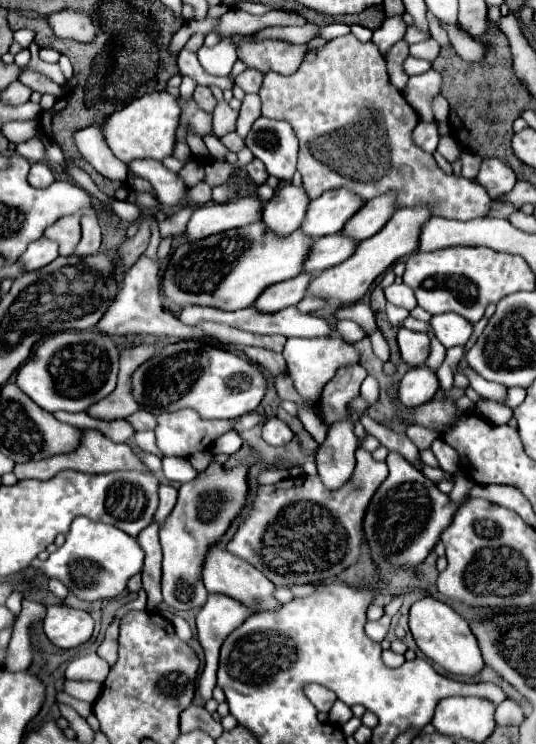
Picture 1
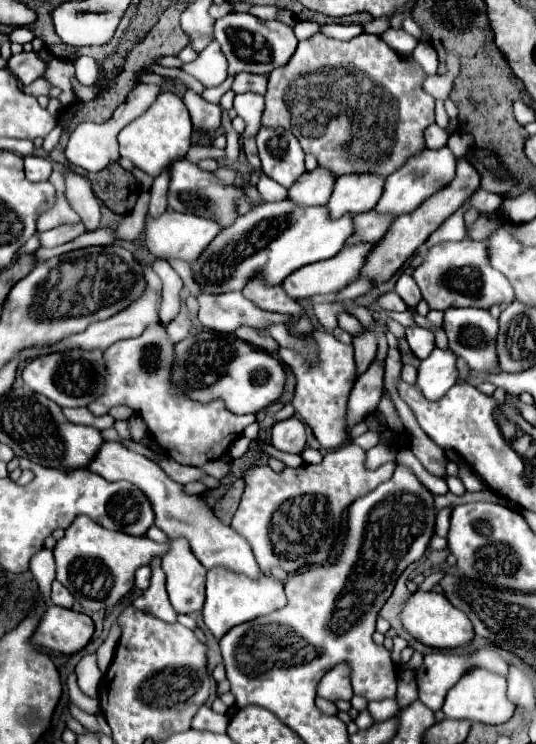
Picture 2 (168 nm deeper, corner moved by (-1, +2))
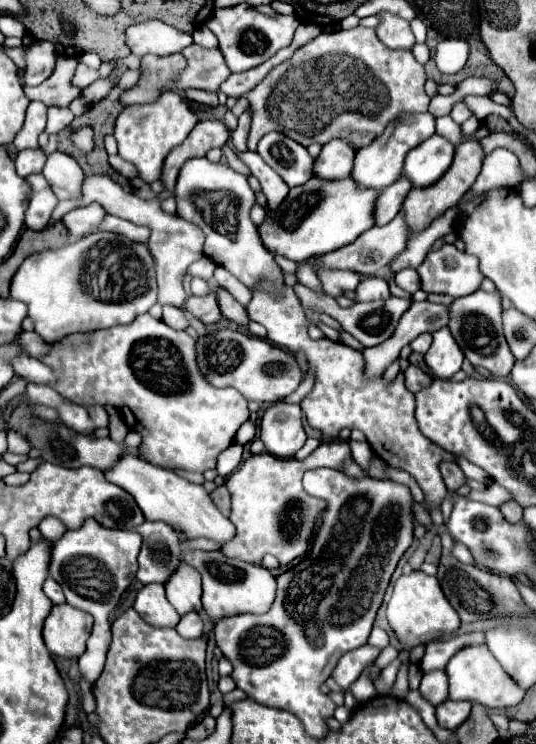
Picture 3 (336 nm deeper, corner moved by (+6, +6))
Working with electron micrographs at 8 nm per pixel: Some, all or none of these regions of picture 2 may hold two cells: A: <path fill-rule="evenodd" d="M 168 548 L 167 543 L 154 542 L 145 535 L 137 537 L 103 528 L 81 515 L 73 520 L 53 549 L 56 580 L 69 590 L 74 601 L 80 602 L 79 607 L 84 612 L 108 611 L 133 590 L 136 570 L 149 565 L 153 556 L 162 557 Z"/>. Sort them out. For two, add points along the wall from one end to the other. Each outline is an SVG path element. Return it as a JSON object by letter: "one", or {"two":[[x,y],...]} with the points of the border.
{"A":"one"}

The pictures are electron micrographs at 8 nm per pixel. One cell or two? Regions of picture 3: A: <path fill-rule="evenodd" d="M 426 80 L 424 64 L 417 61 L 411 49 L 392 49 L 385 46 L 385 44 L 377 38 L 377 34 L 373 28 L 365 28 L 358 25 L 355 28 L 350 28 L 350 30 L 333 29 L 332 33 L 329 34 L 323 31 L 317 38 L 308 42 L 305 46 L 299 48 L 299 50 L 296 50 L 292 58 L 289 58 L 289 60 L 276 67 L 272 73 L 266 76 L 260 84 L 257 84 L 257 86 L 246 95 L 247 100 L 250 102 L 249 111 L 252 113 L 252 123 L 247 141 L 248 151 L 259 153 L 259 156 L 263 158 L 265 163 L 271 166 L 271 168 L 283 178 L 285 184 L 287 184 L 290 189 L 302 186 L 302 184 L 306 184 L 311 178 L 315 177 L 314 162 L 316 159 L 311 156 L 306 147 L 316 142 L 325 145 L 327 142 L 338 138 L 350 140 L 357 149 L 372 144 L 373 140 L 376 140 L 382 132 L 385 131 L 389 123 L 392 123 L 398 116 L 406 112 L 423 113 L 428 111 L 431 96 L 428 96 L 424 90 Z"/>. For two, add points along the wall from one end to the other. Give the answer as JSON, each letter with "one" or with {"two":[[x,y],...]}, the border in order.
{"A":{"two":[[306,146],[280,131],[269,131],[257,143],[256,151]]}}

